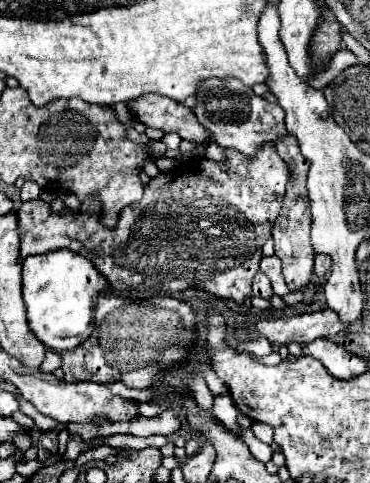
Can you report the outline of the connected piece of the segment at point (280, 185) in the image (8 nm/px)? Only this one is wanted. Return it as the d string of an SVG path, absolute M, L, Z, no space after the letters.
M265 146L255 158L229 150L229 158L223 164L207 158L179 164L173 172L161 172L157 178L151 178L151 182L145 186L143 198L119 212L119 220L113 230L103 228L97 220L95 196L85 198L79 212L65 208L59 214L53 212L51 206L41 198L27 200L19 208L19 236L23 242L21 258L67 248L91 260L93 266L105 278L109 278L113 290L179 292L197 288L243 304L245 296L251 296L251 282L259 272L259 262L263 258L261 246L267 242L267 238L271 238L273 222L283 206L287 170L287 164L279 158L273 146Z

